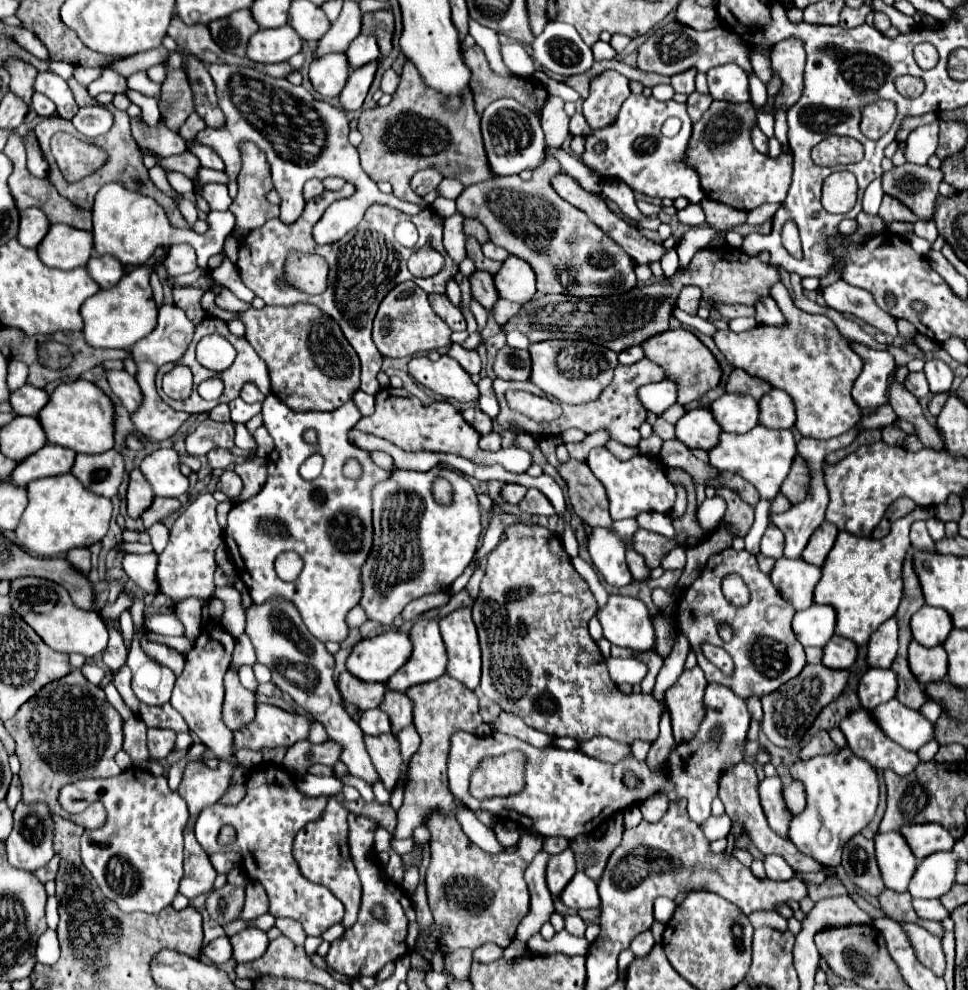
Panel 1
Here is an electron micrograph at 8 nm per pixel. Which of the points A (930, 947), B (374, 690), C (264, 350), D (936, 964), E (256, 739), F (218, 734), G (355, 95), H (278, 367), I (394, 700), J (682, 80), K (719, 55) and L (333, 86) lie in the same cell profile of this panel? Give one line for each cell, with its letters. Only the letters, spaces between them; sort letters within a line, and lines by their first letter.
A D
B
C H
E
F
G
I
J
K
L

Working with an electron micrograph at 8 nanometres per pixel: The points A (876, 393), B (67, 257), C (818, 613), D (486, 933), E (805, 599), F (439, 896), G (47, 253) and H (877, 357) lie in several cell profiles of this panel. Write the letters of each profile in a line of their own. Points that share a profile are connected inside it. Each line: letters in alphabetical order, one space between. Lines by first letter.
A H
B G
C
D F
E

